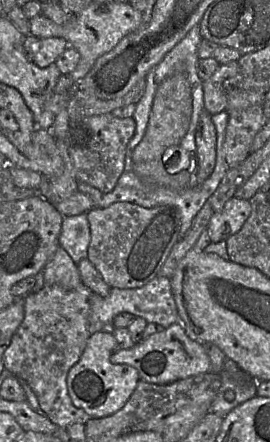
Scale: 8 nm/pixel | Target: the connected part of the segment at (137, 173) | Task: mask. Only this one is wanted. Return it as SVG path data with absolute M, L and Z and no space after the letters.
M195 25L187 35L179 41L164 58L151 69L146 76L146 88L144 95L136 104L133 118L136 122L136 130L126 149L125 167L116 187L109 193L103 193L98 189L82 182L78 183L78 192L85 193L93 201L94 208L106 208L117 202L130 202L145 208L153 208L162 205L175 206L180 210L181 227L179 238L181 239L189 230L193 219L202 209L205 202L213 195L221 180L229 169L224 153L225 133L229 114L224 110L212 115L212 121L217 131L216 164L212 174L203 183L199 184L196 178L199 160L196 147L196 129L200 114L204 108L203 81L198 76L198 48L203 37L200 25Z

